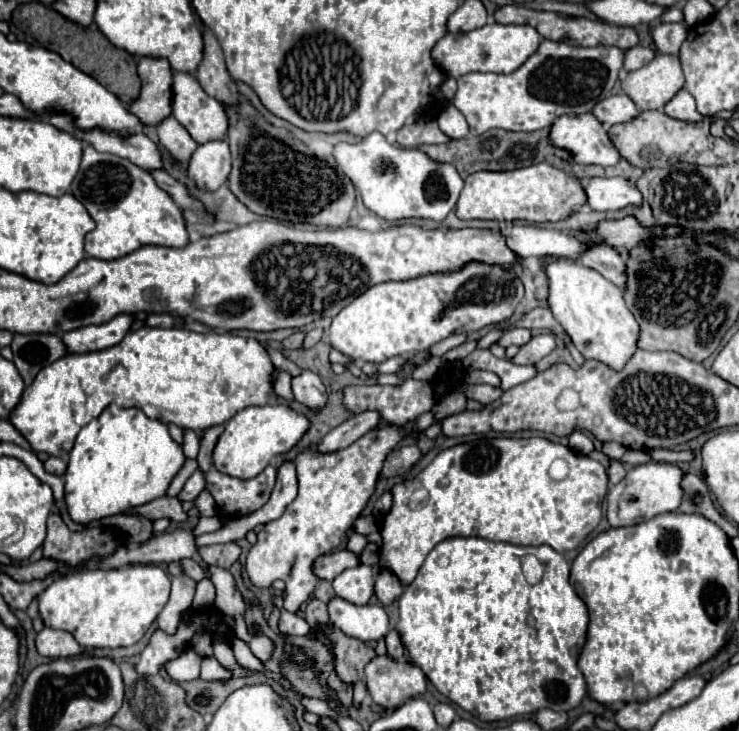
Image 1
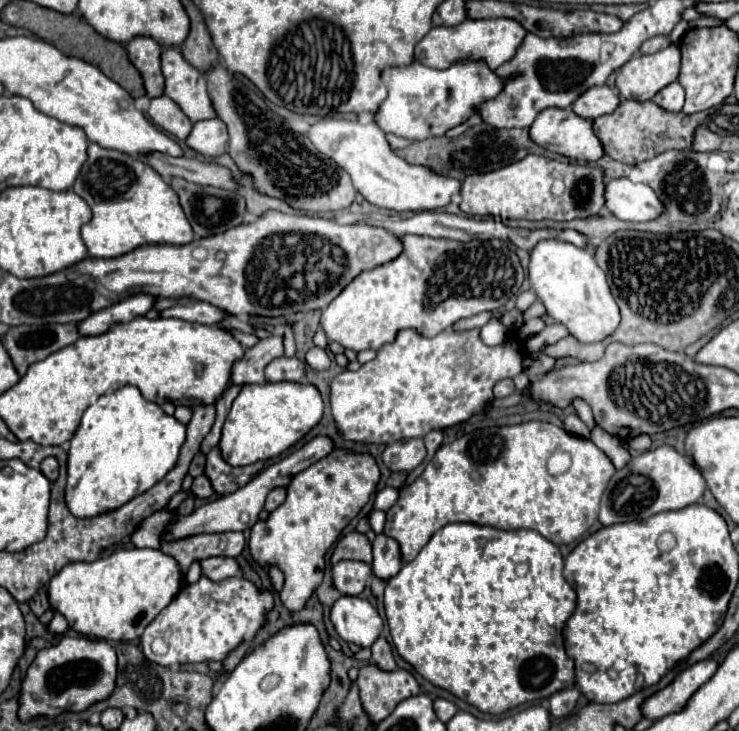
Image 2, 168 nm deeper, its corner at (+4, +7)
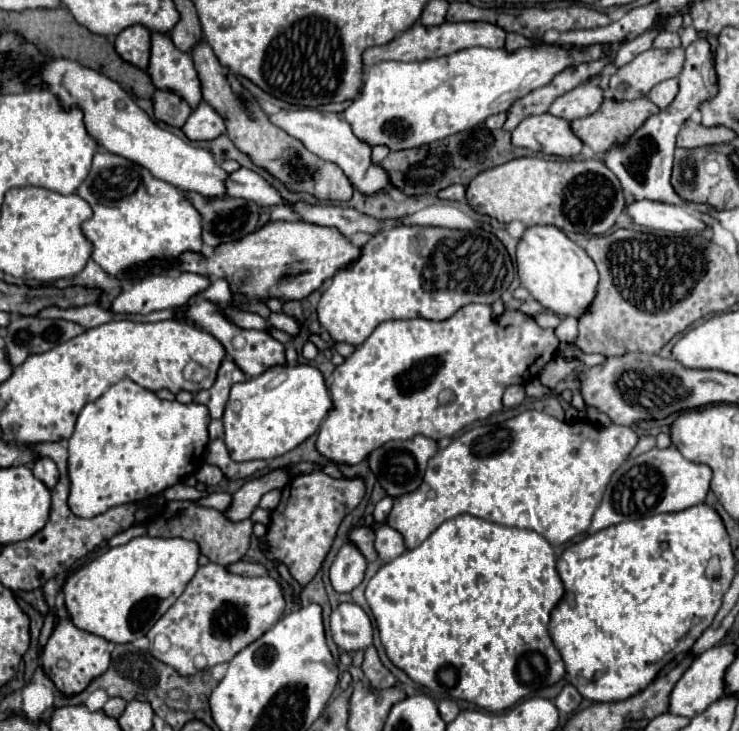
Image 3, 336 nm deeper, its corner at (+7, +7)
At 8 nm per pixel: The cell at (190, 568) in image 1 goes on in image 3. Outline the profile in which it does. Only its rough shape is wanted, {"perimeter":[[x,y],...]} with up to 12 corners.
{"perimeter":[[237,561],[227,571],[243,577],[267,575],[259,563]]}

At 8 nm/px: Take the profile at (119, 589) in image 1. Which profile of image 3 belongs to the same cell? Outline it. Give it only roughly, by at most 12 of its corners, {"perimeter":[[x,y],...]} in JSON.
{"perimeter":[[135,537],[73,573],[75,627],[131,643],[177,601],[199,545]]}

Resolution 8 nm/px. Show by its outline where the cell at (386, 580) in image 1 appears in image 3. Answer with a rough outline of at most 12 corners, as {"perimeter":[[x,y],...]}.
{"perimeter":[[381,525],[375,531],[379,559],[395,559],[405,543],[395,529]]}

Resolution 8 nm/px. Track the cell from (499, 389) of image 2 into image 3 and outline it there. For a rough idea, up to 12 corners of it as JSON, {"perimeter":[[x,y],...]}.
{"perimeter":[[511,385],[503,393],[503,405],[515,407],[525,399],[523,385]]}

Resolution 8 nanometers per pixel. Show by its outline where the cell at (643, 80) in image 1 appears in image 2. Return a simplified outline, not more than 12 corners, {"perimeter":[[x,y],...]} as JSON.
{"perimeter":[[672,43],[618,69],[624,99],[652,99],[680,73]]}

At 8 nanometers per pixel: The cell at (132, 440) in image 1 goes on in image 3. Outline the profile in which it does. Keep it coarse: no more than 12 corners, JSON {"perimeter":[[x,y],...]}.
{"perimeter":[[129,379],[83,407],[71,511],[143,501],[203,463],[209,411]]}

